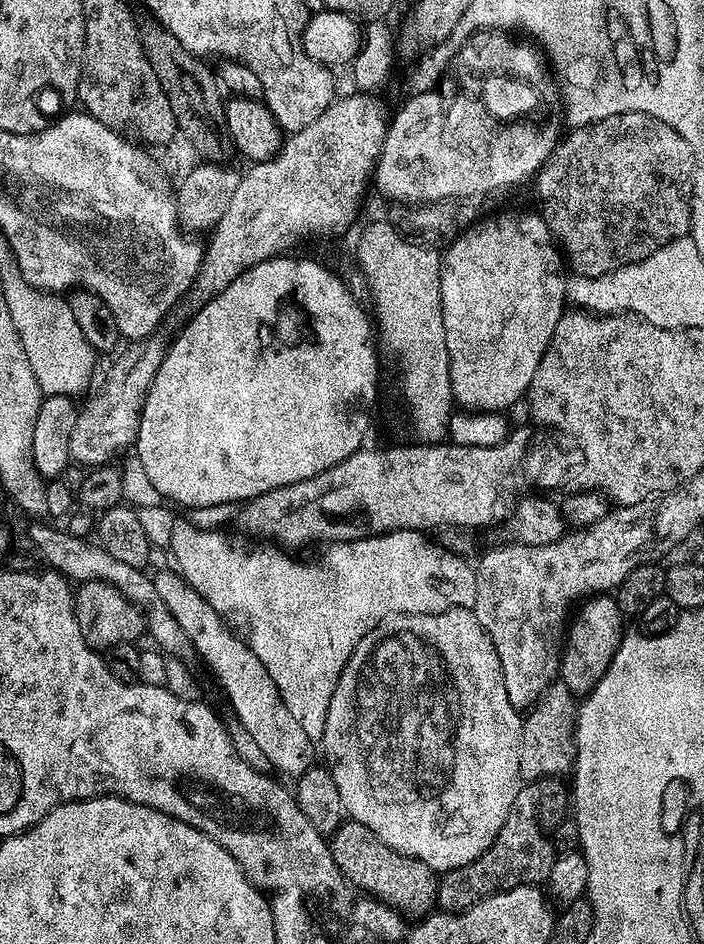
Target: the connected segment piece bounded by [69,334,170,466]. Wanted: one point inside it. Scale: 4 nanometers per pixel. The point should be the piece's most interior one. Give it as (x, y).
(108, 423)

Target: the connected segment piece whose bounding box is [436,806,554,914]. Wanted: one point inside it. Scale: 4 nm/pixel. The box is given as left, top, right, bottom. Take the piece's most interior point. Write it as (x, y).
(520, 854)

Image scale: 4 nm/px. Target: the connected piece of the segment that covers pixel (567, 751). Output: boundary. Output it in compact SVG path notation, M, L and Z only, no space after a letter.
M553 682L540 697L532 724L525 723L520 733L520 774L525 781L564 776L576 763L577 701L563 682Z

